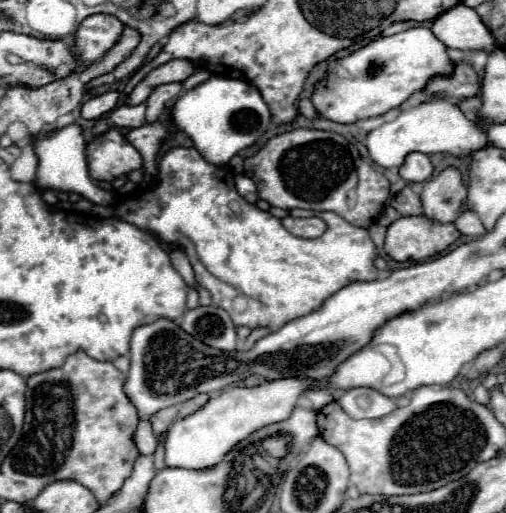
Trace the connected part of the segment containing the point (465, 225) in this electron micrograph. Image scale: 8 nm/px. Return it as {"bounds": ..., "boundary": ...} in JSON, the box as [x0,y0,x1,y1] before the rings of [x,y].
{"bounds":[453,210,487,238],"boundary":[[[465,210],[463,216],[459,216],[459,220],[455,220],[453,224],[465,236],[479,238],[479,236],[485,236],[487,234],[485,228],[483,228],[483,224],[481,224],[481,220],[479,220],[479,216],[475,212],[471,212],[471,210]]]}

